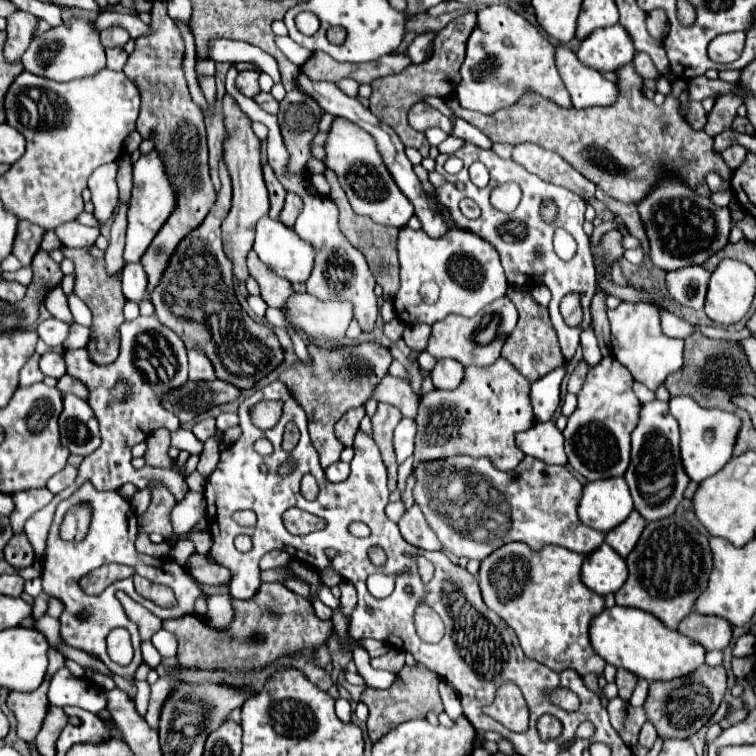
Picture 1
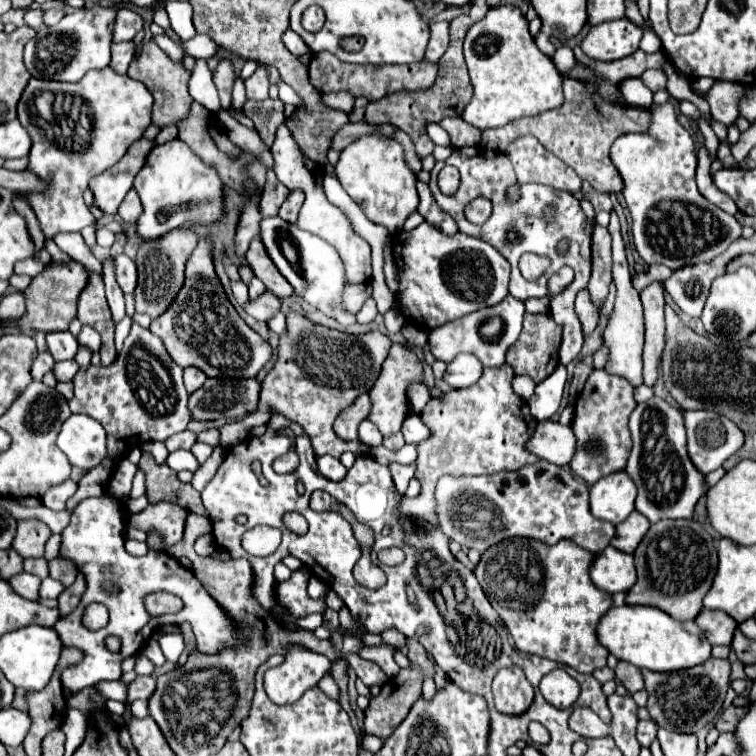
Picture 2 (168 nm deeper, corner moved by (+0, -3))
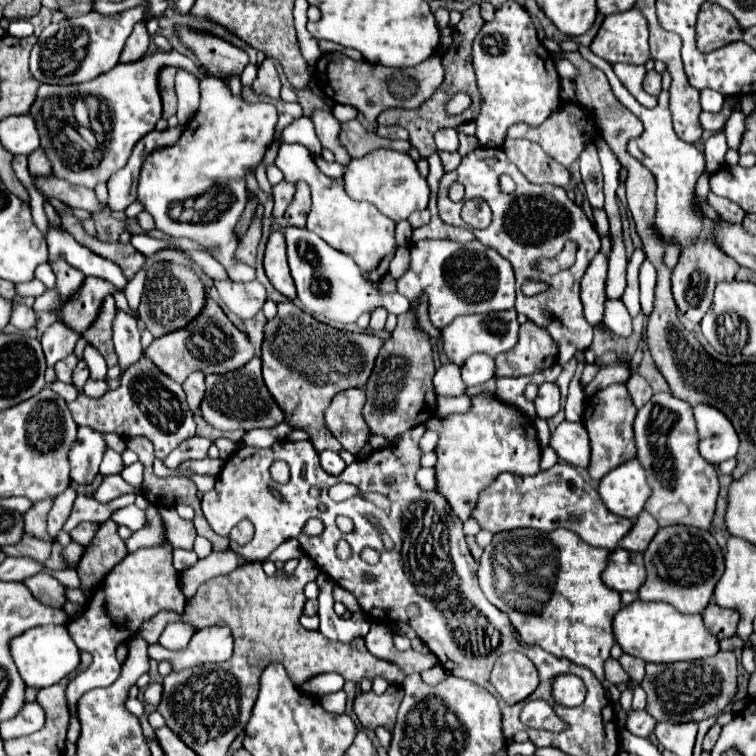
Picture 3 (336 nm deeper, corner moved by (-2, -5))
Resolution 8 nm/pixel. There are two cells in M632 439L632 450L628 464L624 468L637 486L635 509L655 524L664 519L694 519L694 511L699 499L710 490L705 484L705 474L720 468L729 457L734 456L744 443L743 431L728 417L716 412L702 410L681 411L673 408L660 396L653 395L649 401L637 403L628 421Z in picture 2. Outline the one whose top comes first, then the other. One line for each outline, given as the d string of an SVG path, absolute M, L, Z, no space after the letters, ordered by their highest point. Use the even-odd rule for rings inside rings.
M653 395L649 401L637 403L628 421L632 450L624 468L637 486L635 509L655 524L664 519L694 519L699 499L710 490L705 475L690 461L684 411L673 408L660 396Z
M702 409L684 411L683 417L690 461L693 461L693 465L703 475L720 468L729 457L734 456L740 450L744 443L743 431L724 415Z

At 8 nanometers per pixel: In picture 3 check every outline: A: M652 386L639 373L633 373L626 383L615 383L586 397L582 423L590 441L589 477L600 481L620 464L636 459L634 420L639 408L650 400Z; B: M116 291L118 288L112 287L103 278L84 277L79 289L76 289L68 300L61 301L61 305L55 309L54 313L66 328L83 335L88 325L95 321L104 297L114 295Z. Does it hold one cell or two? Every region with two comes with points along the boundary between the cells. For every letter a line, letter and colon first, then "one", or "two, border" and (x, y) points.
A: two, border (626, 383), (625, 385), (632, 403), (638, 408)
B: one

